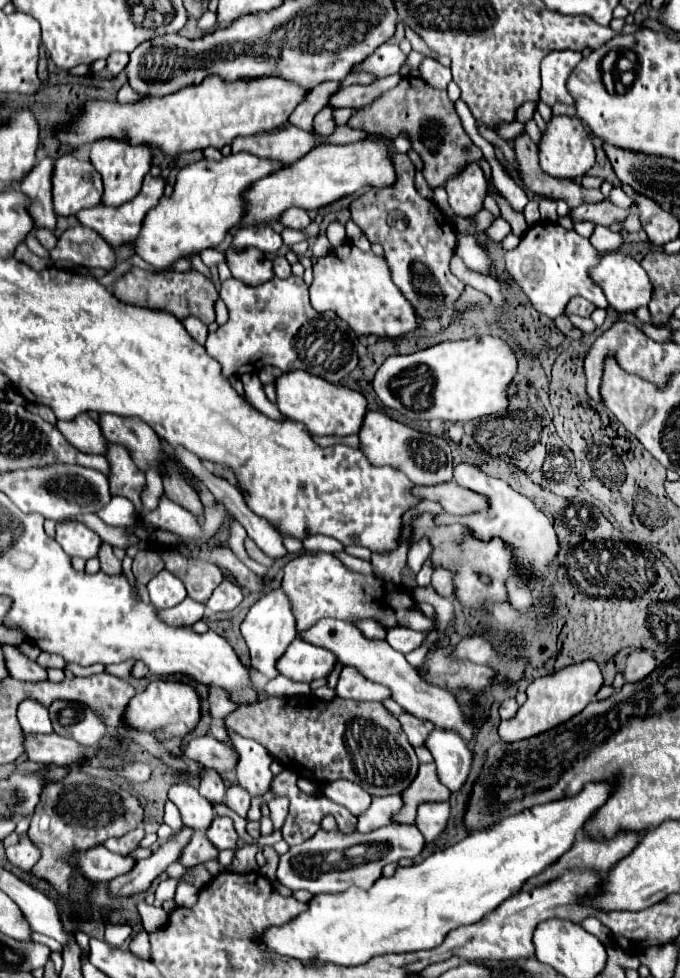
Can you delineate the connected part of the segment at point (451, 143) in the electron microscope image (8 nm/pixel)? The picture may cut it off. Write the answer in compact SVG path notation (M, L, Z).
M403 77L397 87L383 93L369 107L359 109L347 125L351 129L363 129L367 137L379 137L387 141L395 139L401 133L407 133L411 147L423 159L423 177L427 179L431 189L445 185L445 181L459 173L463 165L479 161L483 157L481 149L463 131L453 103L447 97L447 91L427 85L421 77Z

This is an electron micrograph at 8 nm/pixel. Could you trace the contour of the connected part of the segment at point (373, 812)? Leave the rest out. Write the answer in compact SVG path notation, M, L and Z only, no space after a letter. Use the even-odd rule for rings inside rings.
M399 793L387 795L387 797L373 797L371 807L363 815L359 815L357 831L359 833L369 833L377 827L391 825L393 815L399 813L401 807L403 807L403 797Z

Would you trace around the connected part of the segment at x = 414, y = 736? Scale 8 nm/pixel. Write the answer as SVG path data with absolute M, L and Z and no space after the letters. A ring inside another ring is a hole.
M385 699L385 701L381 701L381 703L383 703L385 709L389 709L389 711L399 719L399 723L401 723L403 731L407 733L407 739L411 741L411 745L423 745L425 737L429 735L429 731L431 731L435 725L433 725L431 721L423 721L423 719L407 713L401 705L395 705L393 699Z

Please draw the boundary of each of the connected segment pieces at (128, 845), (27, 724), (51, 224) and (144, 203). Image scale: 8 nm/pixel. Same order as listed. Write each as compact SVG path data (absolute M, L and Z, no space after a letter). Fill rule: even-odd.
M139 827L139 829L131 831L131 833L127 833L127 835L119 837L119 839L109 839L109 841L105 843L105 847L107 847L109 851L121 853L121 855L129 855L129 853L133 853L135 849L139 849L139 843L143 841L143 837L145 837L145 829Z
M23 699L17 709L17 719L25 731L31 733L51 733L51 719L45 705L39 705L37 701Z
M45 157L21 181L21 191L29 199L27 209L35 229L55 229L57 225L57 215L51 203L51 171L53 159Z
M147 177L143 179L143 187L139 195L133 197L133 201L127 201L121 207L91 207L77 213L77 219L95 229L111 247L117 247L131 237L135 237L141 229L145 213L157 205L159 197L163 195L165 181L163 177Z

